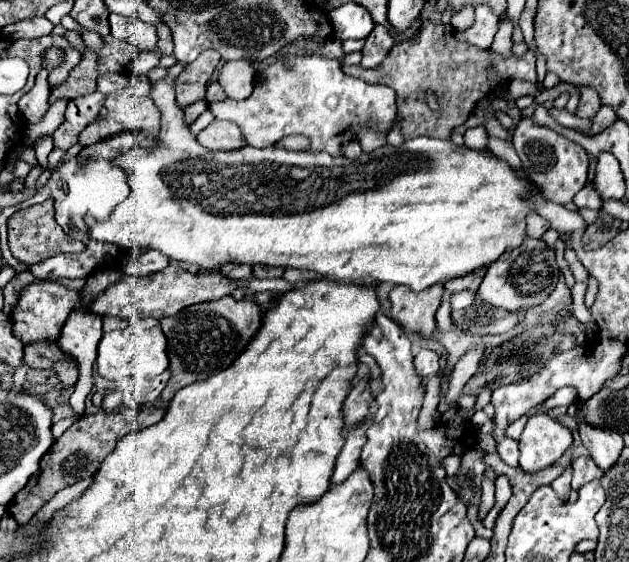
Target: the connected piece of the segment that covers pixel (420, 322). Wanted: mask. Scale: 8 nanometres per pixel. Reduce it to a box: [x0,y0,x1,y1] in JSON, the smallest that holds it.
[389,283,443,337]

